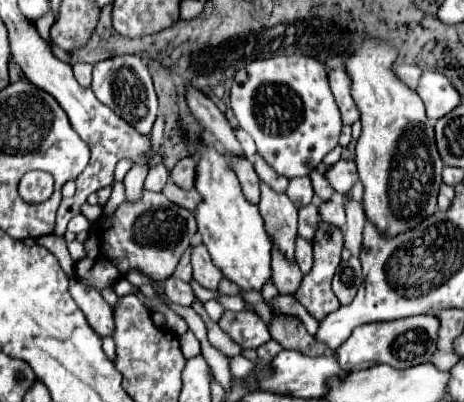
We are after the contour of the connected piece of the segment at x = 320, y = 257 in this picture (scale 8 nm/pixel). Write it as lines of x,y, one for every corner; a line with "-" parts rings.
319,221
317,227
317,235
313,237
313,267
307,275
303,275
303,281
295,293
295,299
317,319
323,321
329,313
337,311
341,305
337,301
337,297
331,291
331,279
335,275
337,265
341,263
341,251
343,251
343,229
329,225
325,221

